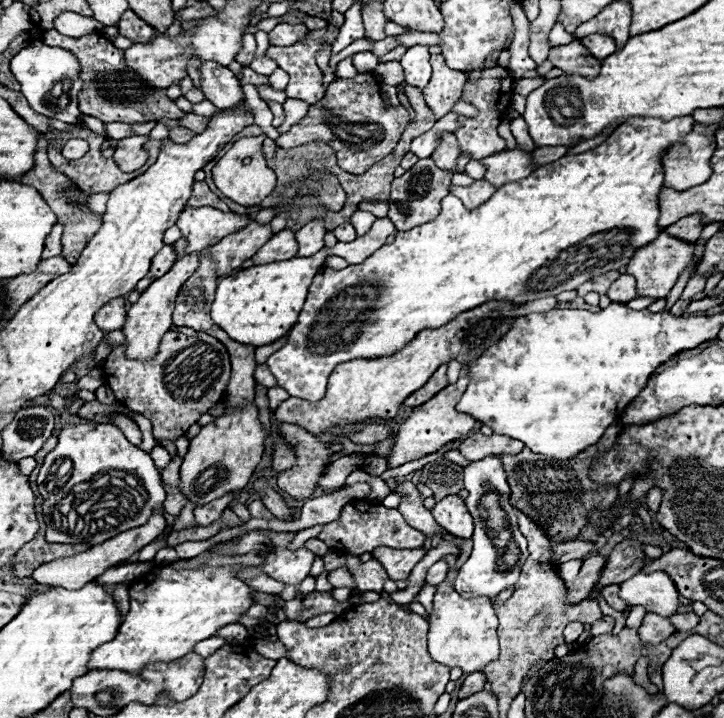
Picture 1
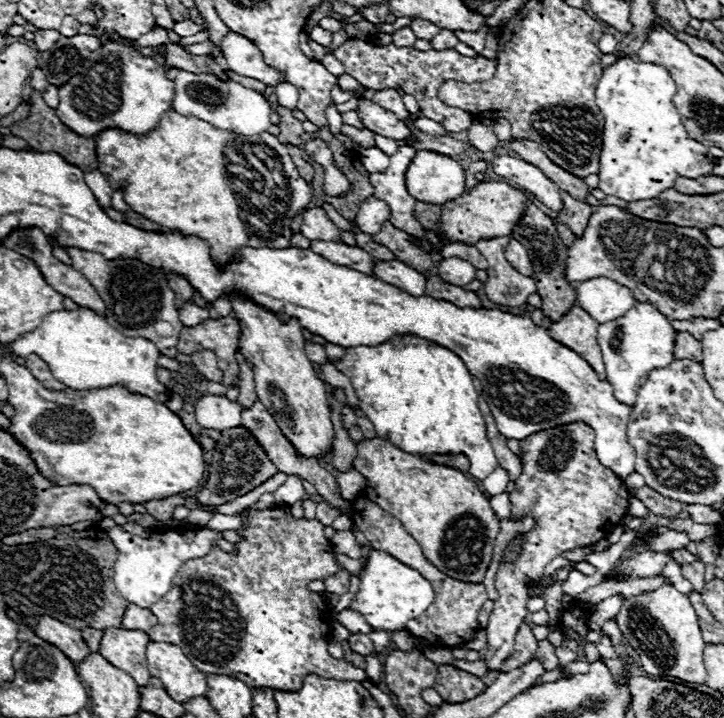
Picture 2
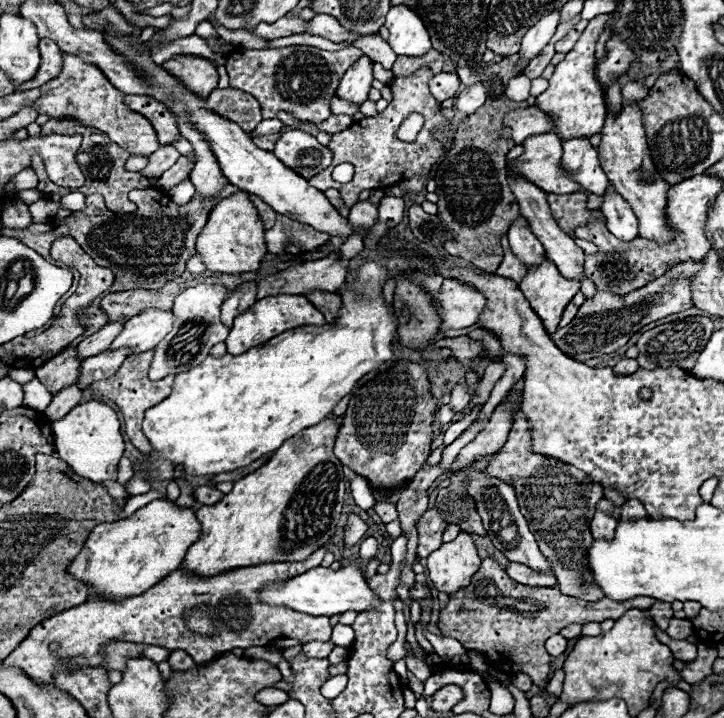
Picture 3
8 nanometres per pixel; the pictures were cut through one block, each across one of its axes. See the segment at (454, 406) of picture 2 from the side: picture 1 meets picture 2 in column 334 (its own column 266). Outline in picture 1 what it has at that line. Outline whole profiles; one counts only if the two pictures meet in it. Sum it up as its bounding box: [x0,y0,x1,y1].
[266,115,694,402]

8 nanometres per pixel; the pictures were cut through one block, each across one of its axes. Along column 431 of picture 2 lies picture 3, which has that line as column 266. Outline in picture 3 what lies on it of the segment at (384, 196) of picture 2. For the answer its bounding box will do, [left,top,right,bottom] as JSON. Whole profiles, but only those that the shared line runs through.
[266,214,330,256]

